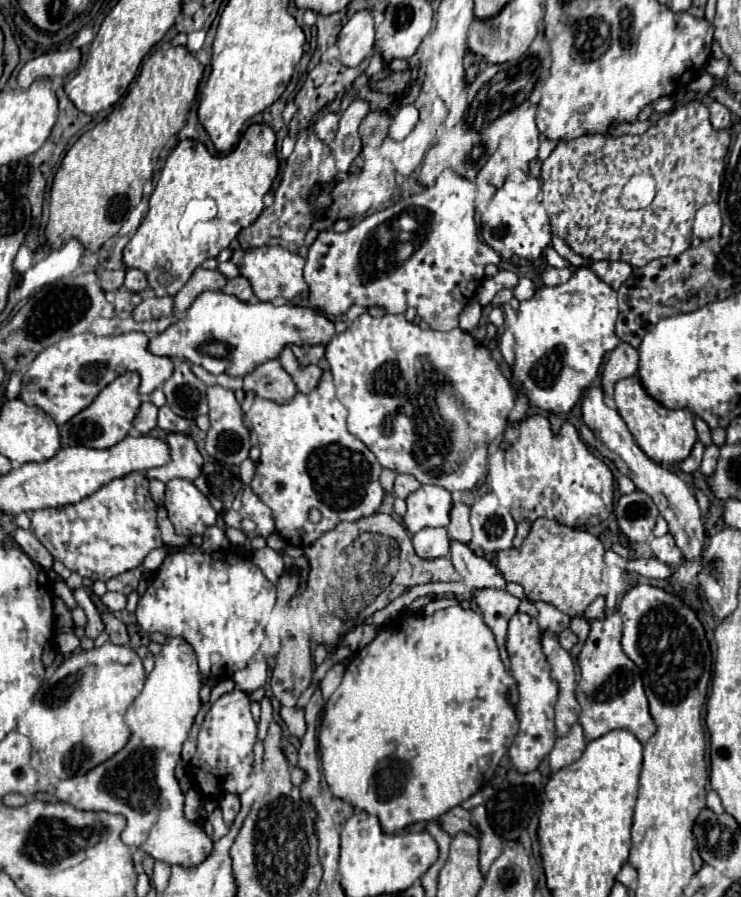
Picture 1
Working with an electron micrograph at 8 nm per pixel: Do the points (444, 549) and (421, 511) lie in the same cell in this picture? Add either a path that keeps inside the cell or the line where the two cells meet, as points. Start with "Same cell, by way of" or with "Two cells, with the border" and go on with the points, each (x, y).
Two cells, with the border (411, 535), (414, 535), (416, 534), (416, 532), (419, 532), (420, 530), (423, 530), (427, 527), (447, 527)

